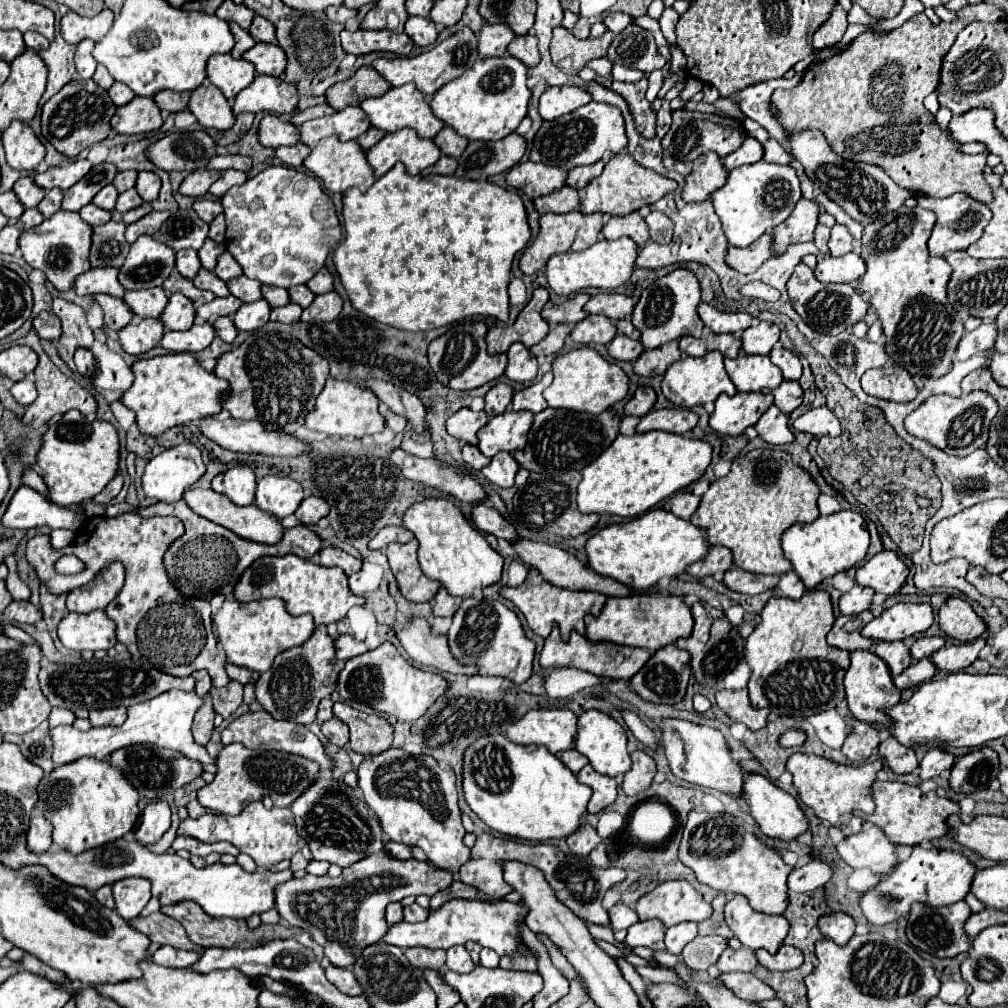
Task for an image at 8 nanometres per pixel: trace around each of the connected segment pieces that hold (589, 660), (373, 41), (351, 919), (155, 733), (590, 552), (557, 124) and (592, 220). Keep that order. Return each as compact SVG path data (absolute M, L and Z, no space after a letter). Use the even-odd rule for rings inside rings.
M554 626L552 634L546 638L544 648L540 652L540 666L542 668L560 668L560 666L570 666L570 668L578 668L584 672L592 672L600 678L608 678L608 680L630 680L648 660L650 660L652 652L644 650L644 648L628 648L628 646L616 646L616 644L608 644L608 642L588 642L584 636L580 634L572 634L568 642L564 642L560 638L560 630L558 626Z
M362 28L356 32L344 30L340 38L342 38L342 48L354 56L362 56L370 52L392 52L392 54L406 56L414 46L408 34L404 32L396 34L390 30L378 30L378 32L370 32Z
M384 852L380 854L370 854L356 864L348 866L342 870L338 878L330 876L310 876L306 874L304 878L292 878L280 886L274 888L276 892L276 908L280 908L280 916L288 922L288 926L298 926L304 928L314 942L318 942L324 948L324 956L332 966L338 968L348 968L354 966L356 960L362 956L364 948L370 944L376 944L386 932L388 932L388 922L384 922L384 908L390 902L400 902L406 896L434 896L440 890L450 888L454 876L452 872L446 870L436 870L432 862L420 862L420 860L398 860L392 856L386 856ZM310 896L312 902L316 900L316 910L310 910Z
M168 690L152 700L134 704L128 708L128 720L114 728L114 726L100 726L100 728L92 728L88 732L80 732L74 726L58 726L52 728L52 740L54 740L54 764L56 766L64 766L68 762L76 762L78 758L84 756L94 756L96 760L104 760L106 756L110 756L112 752L124 748L124 746L132 746L132 744L158 744L162 748L172 748L172 750L180 750L184 756L202 762L202 764L210 764L214 762L210 758L210 754L206 752L204 746L196 746L190 726L194 720L196 710L202 706L202 698L196 696L194 692L182 692L182 690Z
M650 510L630 522L610 524L596 532L586 542L588 566L602 574L618 580L634 590L648 590L660 578L674 578L682 574L692 562L704 558L710 544L704 538L704 530L692 526L688 520L676 518L666 510Z
M590 102L566 116L544 122L534 136L528 158L532 162L542 162L548 166L560 166L564 170L570 170L576 166L594 164L606 152L612 152L612 154L624 152L626 142L628 142L628 138L624 132L624 118L622 118L620 110L610 104Z
M580 210L566 212L566 214L548 212L544 216L540 216L540 232L538 232L536 240L522 252L518 266L520 266L522 274L532 276L546 266L550 256L560 254L560 252L570 252L570 250L584 250L584 248L592 246L594 242L598 242L600 230L602 230L602 214L586 214L584 216L584 214L580 214Z

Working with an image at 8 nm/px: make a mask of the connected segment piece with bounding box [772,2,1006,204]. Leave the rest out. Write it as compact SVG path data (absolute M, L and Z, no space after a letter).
M982 2L976 6L964 6L958 12L956 20L940 22L938 26L934 26L924 14L918 14L888 36L878 38L874 34L862 34L852 40L852 44L842 54L822 64L810 66L796 88L776 90L772 94L772 104L780 110L780 124L788 130L818 128L838 156L852 162L878 166L900 188L906 188L910 192L926 194L932 198L946 198L956 192L964 192L974 200L988 204L992 200L992 190L984 182L982 174L982 168L986 166L986 154L966 156L958 152L960 144L936 124L934 116L924 108L922 100L938 86L942 58L944 54L948 54L958 32L972 22L1000 22L1002 18L1006 18L1006 12L988 2Z

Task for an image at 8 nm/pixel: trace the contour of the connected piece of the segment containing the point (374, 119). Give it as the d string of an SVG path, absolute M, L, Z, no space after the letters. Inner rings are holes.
M404 84L404 86L400 86L400 88L390 88L390 90L388 90L384 96L380 96L380 98L366 98L366 100L360 104L360 108L368 114L370 124L372 124L374 128L384 130L384 132L388 132L388 134L398 132L398 130L402 130L402 128L412 128L412 130L416 130L416 134L418 134L420 138L434 138L434 136L442 130L442 126L444 126L444 124L432 114L432 110L430 110L430 106L428 106L424 94L420 94L420 92L416 90L416 86L412 86L412 84Z

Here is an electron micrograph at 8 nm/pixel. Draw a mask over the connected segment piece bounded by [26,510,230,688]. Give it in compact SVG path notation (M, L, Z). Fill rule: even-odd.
M136 510L124 512L116 518L96 516L86 518L80 526L74 544L64 550L52 550L48 536L34 536L26 544L26 558L36 570L38 578L54 594L70 592L87 584L106 564L120 560L126 566L126 582L120 594L110 602L108 616L116 622L118 642L126 644L128 652L134 658L148 660L156 670L162 670L170 676L190 676L196 670L208 670L212 684L222 688L230 682L226 674L226 658L218 652L216 646L208 646L214 640L212 636L212 618L208 632L210 602L204 598L186 598L170 582L164 568L164 552L174 540L184 534L184 524L172 516L152 516L142 518ZM72 554L84 562L84 570L79 574L64 575L54 570L54 564L60 556Z

